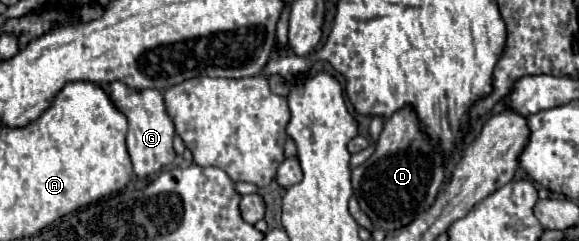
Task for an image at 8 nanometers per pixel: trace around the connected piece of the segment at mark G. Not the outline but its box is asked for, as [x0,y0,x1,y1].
[104,82,174,178]

